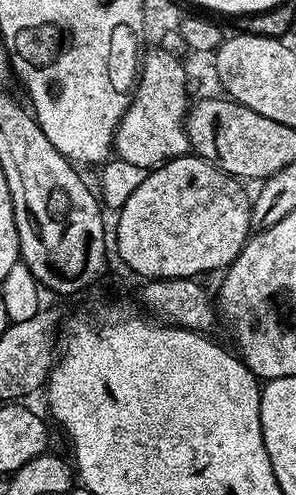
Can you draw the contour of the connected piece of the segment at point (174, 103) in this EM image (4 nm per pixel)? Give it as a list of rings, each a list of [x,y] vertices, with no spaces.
[[[153,45],[149,51],[147,48],[143,52],[132,103],[114,136],[115,154],[132,165],[151,169],[180,155],[189,154],[186,130],[186,116],[190,106],[188,71],[180,64],[180,60],[179,54],[172,54],[159,45]]]

